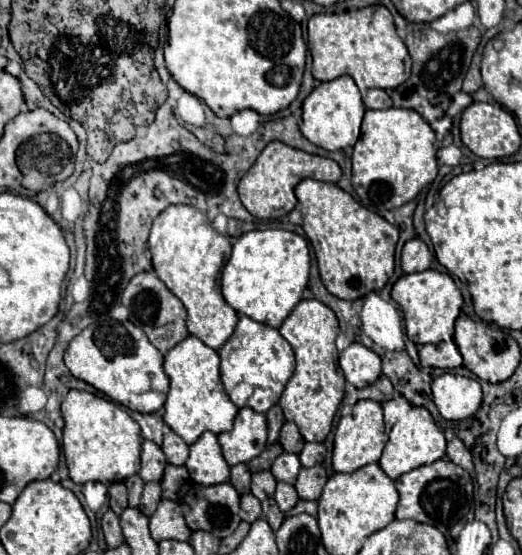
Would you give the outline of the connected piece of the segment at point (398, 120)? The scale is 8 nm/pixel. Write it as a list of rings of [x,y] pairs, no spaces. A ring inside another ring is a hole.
[[[397,107],[381,109],[381,111],[367,109],[361,124],[361,137],[355,143],[355,151],[351,155],[352,183],[357,197],[367,209],[377,213],[381,213],[383,209],[391,211],[395,207],[405,205],[407,201],[417,197],[417,193],[437,177],[437,149],[439,147],[437,147],[433,129],[417,111],[397,109]]]

